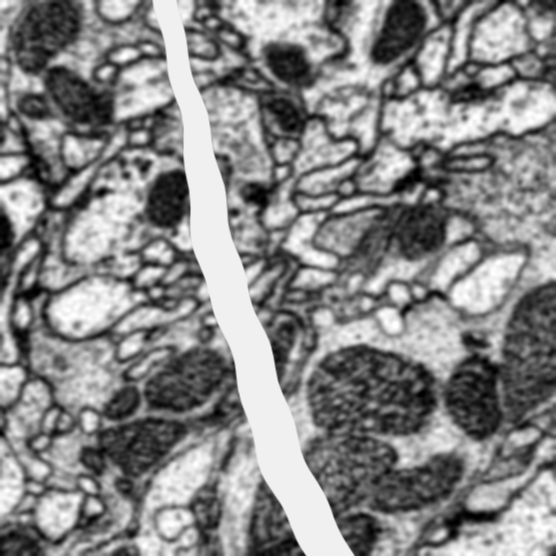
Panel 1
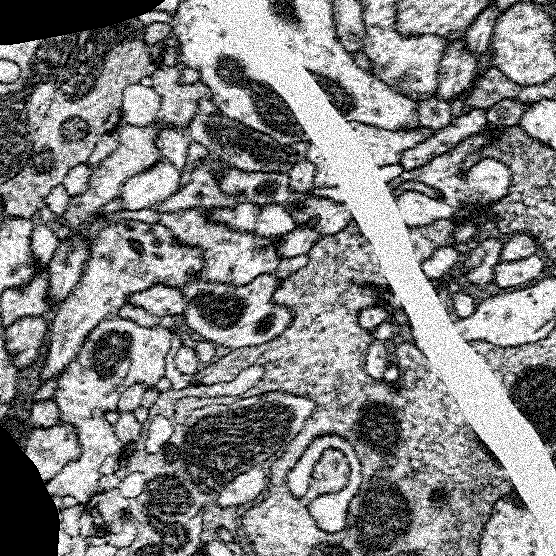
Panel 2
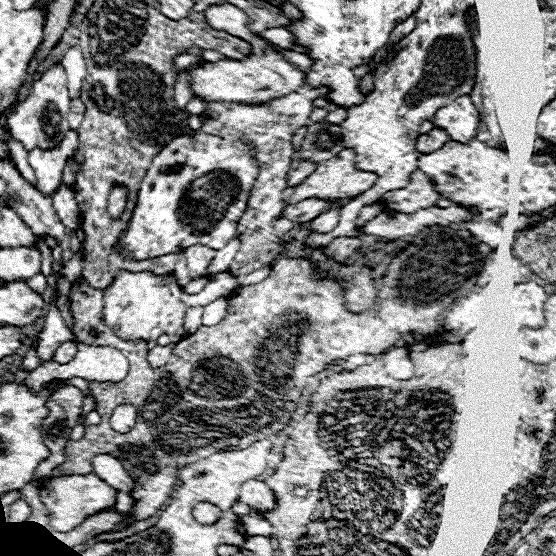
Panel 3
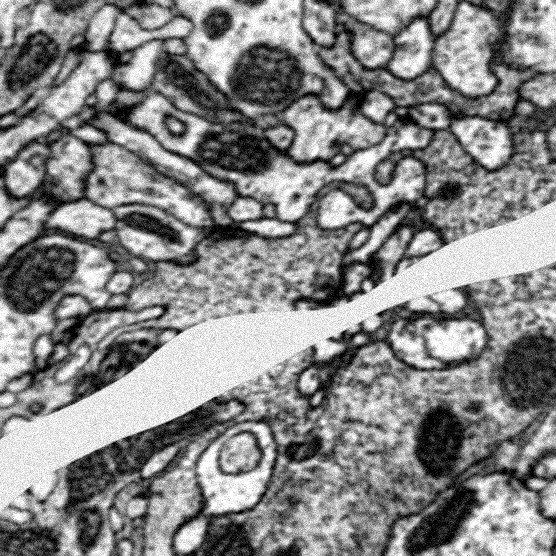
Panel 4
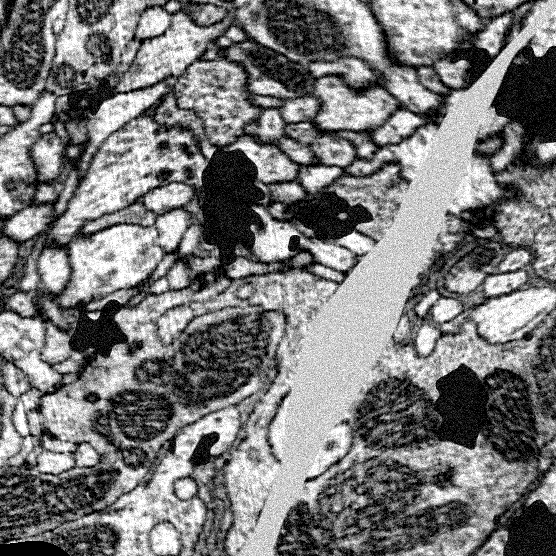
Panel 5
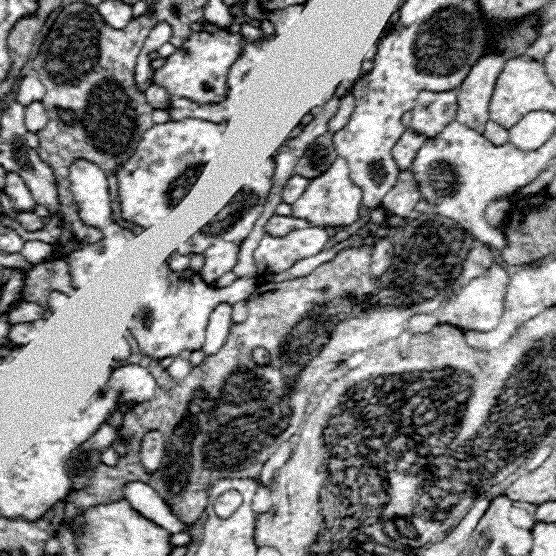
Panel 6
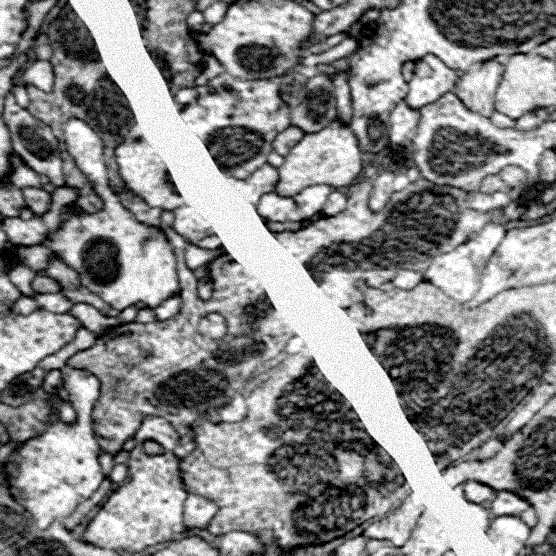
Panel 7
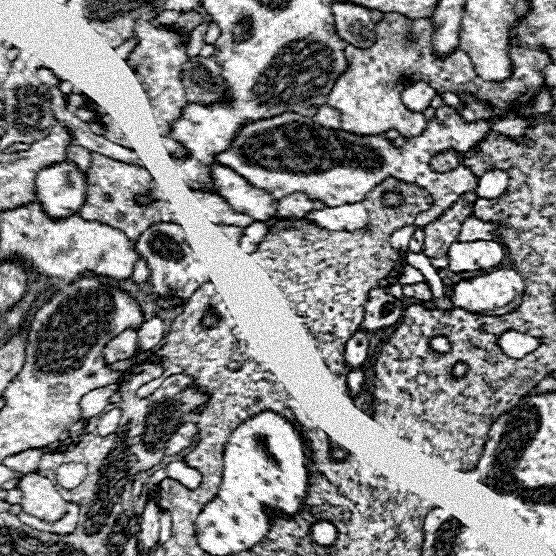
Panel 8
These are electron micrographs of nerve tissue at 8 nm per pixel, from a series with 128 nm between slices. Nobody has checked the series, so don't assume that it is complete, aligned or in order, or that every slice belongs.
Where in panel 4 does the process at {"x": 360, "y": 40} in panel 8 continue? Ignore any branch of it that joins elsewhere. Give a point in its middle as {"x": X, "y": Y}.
{"x": 320, "y": 19}

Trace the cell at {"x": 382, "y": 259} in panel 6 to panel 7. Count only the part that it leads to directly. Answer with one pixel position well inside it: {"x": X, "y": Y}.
{"x": 382, "y": 188}

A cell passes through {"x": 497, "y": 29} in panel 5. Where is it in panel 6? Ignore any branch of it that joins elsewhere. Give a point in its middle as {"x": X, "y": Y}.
{"x": 431, "y": 113}

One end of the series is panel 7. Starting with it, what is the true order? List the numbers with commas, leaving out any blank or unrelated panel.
7, 6, 3, 1, 5, 2, 4, 8

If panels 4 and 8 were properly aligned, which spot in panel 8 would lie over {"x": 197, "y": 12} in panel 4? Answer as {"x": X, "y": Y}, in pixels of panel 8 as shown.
{"x": 228, "y": 17}

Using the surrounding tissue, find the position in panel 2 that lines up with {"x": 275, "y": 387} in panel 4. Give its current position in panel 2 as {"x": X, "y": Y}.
{"x": 342, "y": 384}

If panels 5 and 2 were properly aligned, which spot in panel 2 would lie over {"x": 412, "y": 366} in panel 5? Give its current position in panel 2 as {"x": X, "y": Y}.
{"x": 394, "y": 381}

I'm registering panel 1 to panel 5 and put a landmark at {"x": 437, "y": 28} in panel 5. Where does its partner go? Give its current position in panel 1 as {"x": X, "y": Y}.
{"x": 396, "y": 33}

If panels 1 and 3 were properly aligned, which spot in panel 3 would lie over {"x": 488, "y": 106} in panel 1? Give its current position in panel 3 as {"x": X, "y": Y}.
{"x": 542, "y": 162}

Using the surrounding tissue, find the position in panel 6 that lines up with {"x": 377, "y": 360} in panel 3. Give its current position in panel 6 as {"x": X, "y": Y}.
{"x": 387, "y": 346}

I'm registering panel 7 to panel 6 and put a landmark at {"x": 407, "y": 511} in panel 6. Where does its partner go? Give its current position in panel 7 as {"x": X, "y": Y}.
{"x": 356, "y": 488}

